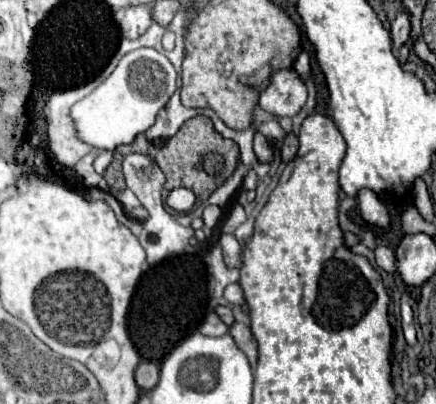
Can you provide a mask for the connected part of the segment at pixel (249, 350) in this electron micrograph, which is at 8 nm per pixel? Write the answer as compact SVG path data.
M235 323L235 325L229 329L229 333L231 333L231 337L235 339L235 343L239 345L239 349L247 355L249 365L255 369L255 367L257 367L257 355L259 355L259 353L257 353L257 341L255 341L251 329L249 329L247 325L243 325L243 323Z

